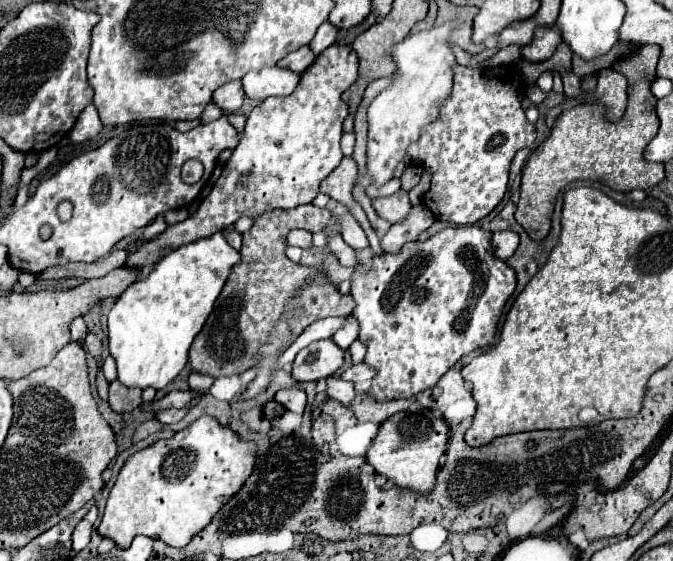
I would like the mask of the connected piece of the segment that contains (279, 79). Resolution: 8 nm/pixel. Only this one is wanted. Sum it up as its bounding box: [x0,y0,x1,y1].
[242,68,300,100]

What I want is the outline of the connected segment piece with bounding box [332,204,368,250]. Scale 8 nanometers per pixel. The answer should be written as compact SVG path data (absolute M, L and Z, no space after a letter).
M336 204L336 208L332 212L340 214L344 218L344 234L342 234L344 242L348 246L352 246L354 250L364 250L368 246L368 238L366 238L364 230L360 228L360 224L348 214L348 210L344 210L342 204Z

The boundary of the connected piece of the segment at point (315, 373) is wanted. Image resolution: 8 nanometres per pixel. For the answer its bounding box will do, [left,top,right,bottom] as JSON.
[292,340,344,382]

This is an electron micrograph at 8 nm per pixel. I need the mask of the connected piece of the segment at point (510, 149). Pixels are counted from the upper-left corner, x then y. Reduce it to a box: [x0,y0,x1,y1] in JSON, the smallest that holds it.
[410,66,536,224]

